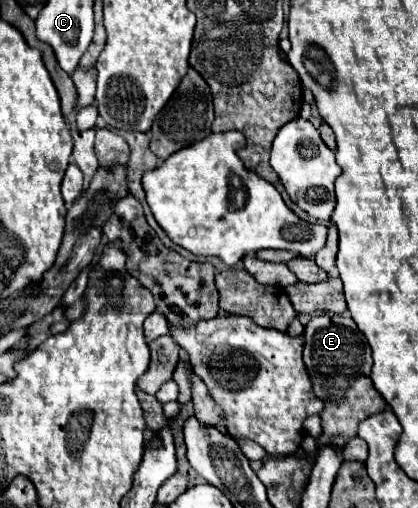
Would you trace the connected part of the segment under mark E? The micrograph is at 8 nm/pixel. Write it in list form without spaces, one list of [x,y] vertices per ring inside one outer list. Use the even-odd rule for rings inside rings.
[[[316,315],[306,323],[304,335],[304,363],[312,377],[316,397],[326,403],[324,411],[320,413],[322,435],[318,439],[318,445],[332,443],[340,451],[350,437],[356,437],[360,421],[386,409],[384,397],[376,391],[370,379],[372,351],[364,335],[348,315]]]

